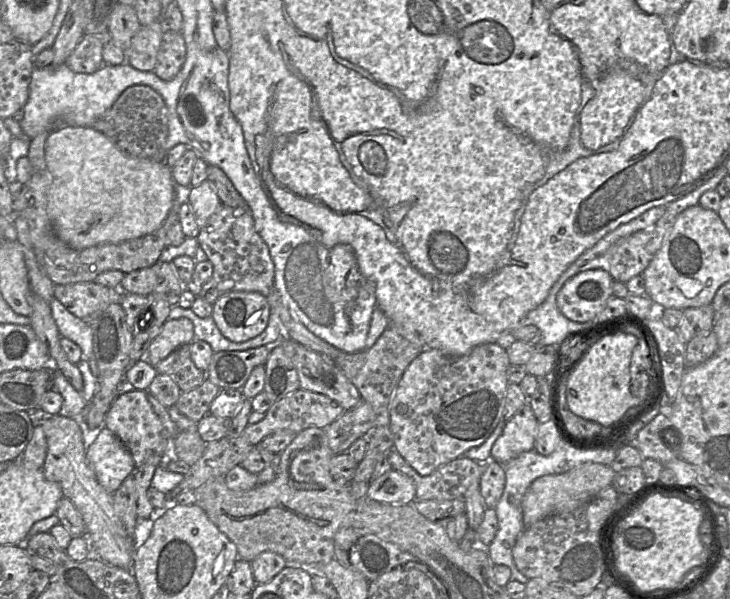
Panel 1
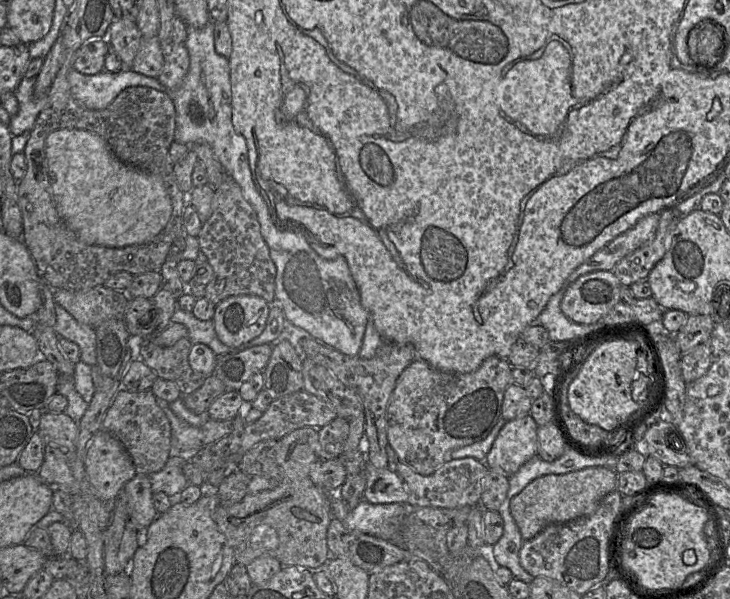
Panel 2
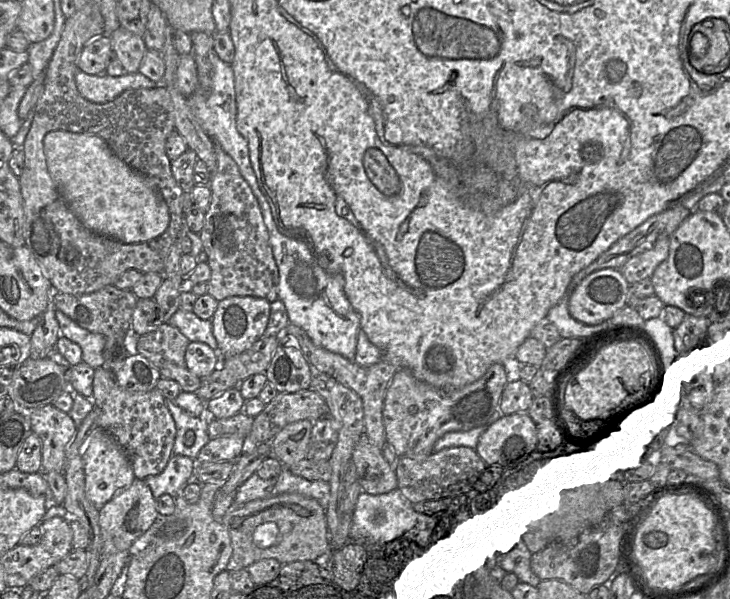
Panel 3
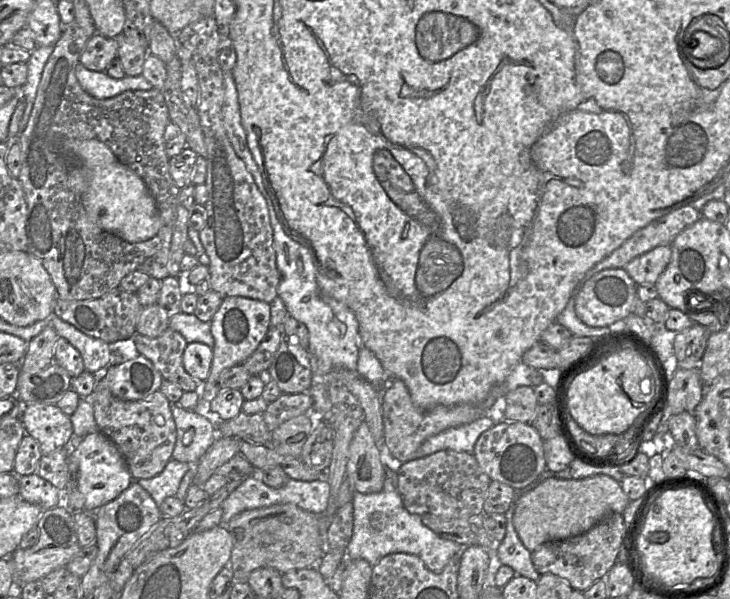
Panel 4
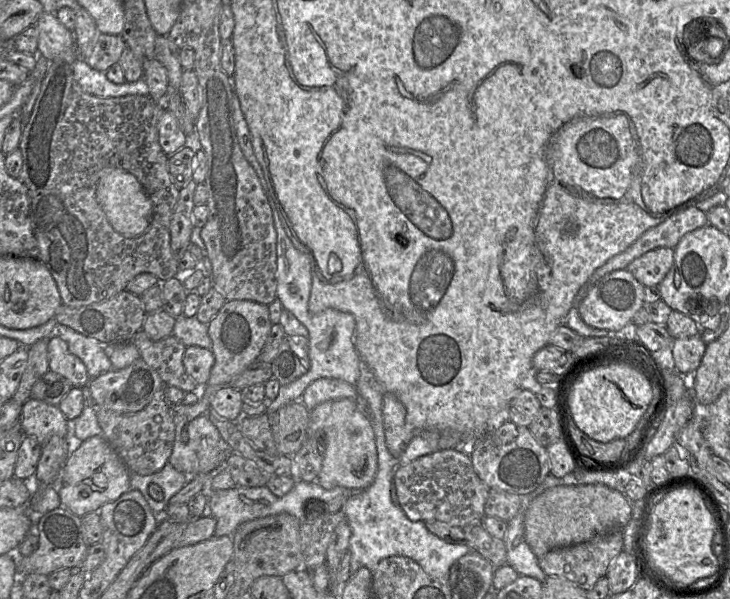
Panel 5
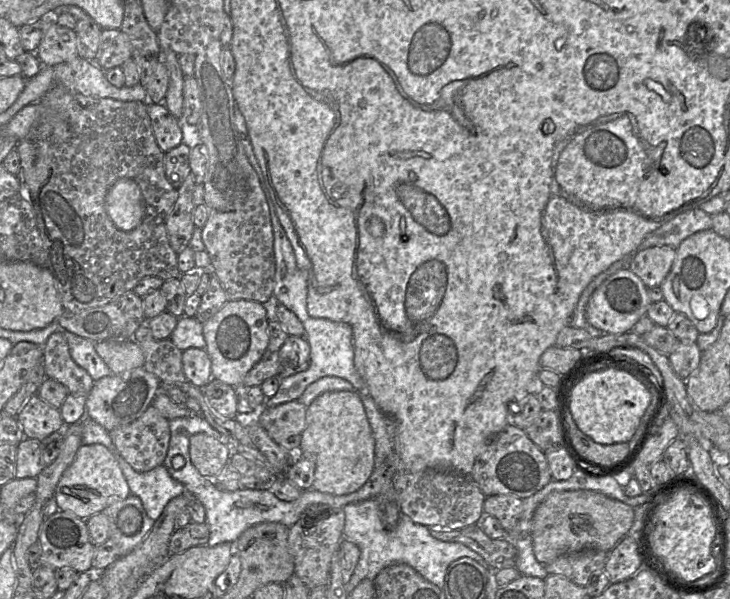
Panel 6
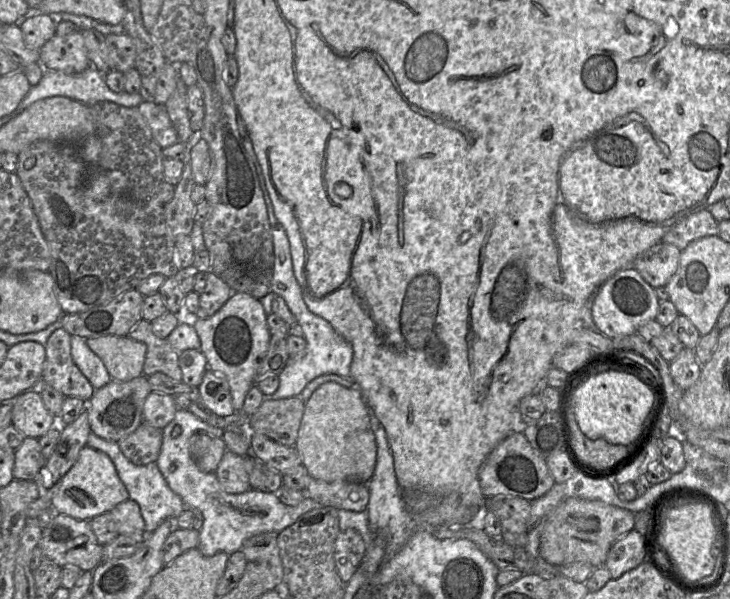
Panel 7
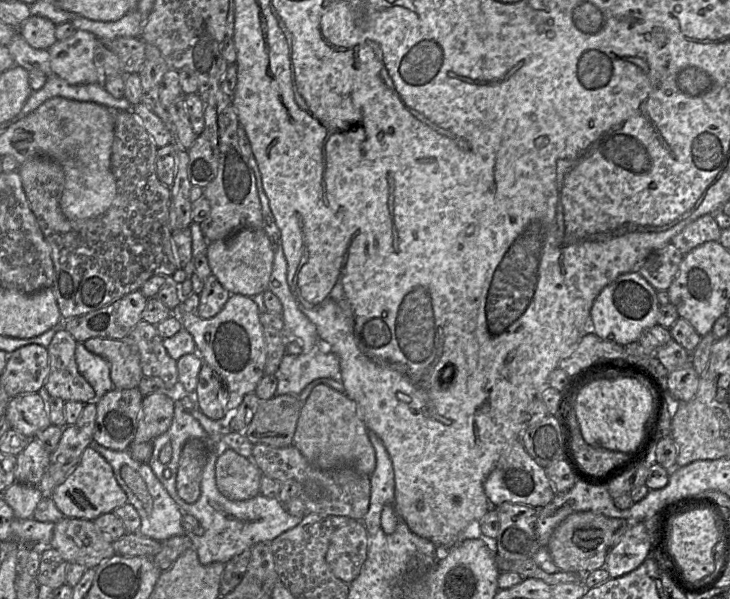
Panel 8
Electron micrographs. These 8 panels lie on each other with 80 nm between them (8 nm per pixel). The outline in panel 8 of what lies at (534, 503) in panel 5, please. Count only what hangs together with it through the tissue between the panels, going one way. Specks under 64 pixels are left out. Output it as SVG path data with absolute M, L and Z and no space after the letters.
M576 512L565 518L553 531L547 548L552 561L561 571L588 574L604 568L610 549L629 529L630 524L623 518L611 518L594 512Z

